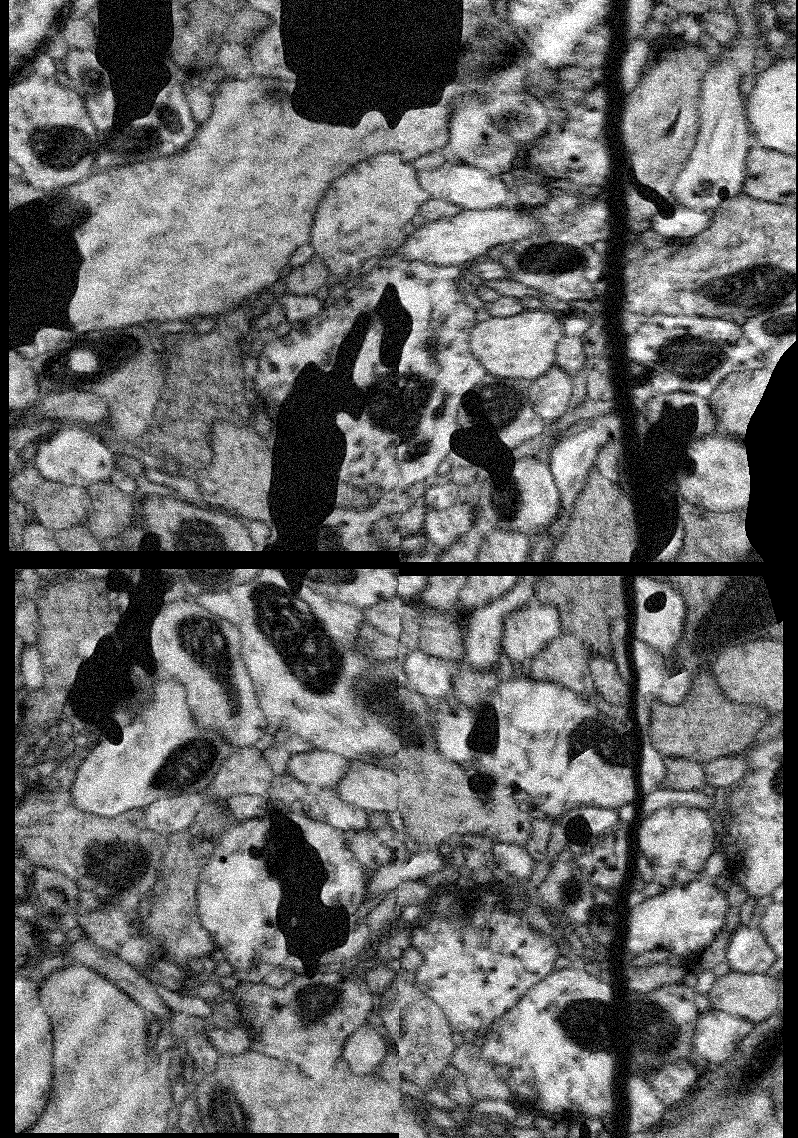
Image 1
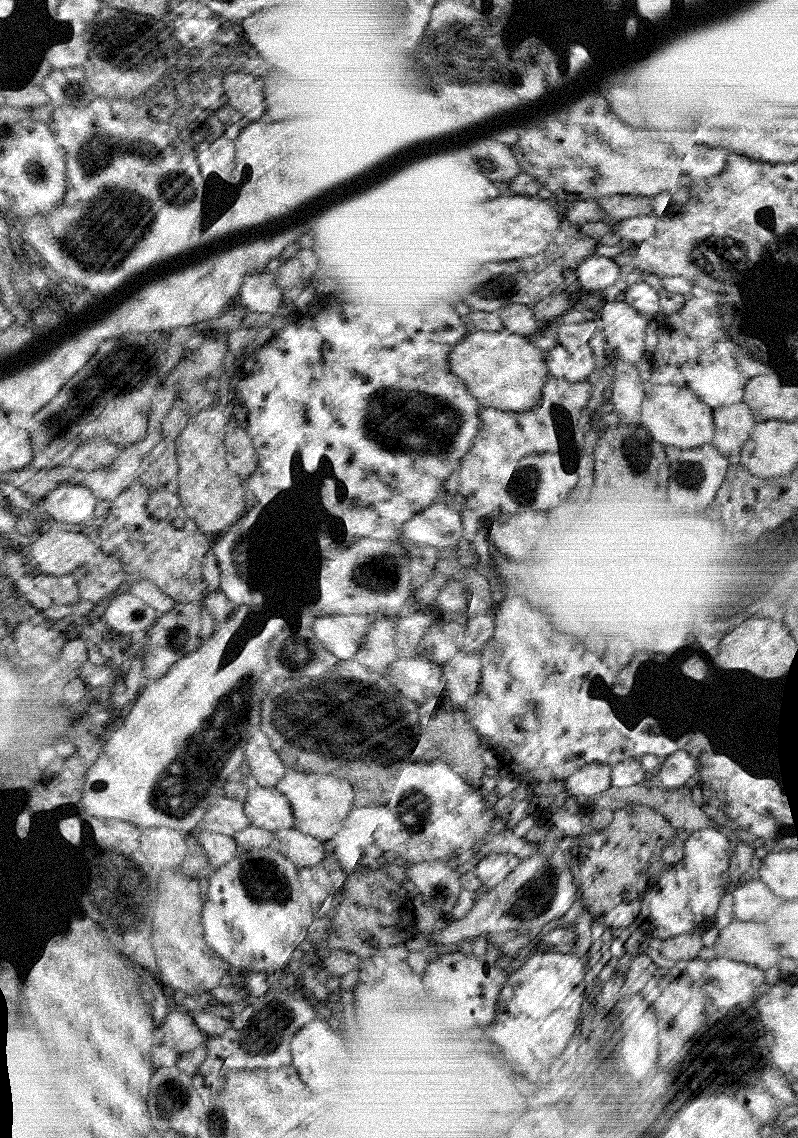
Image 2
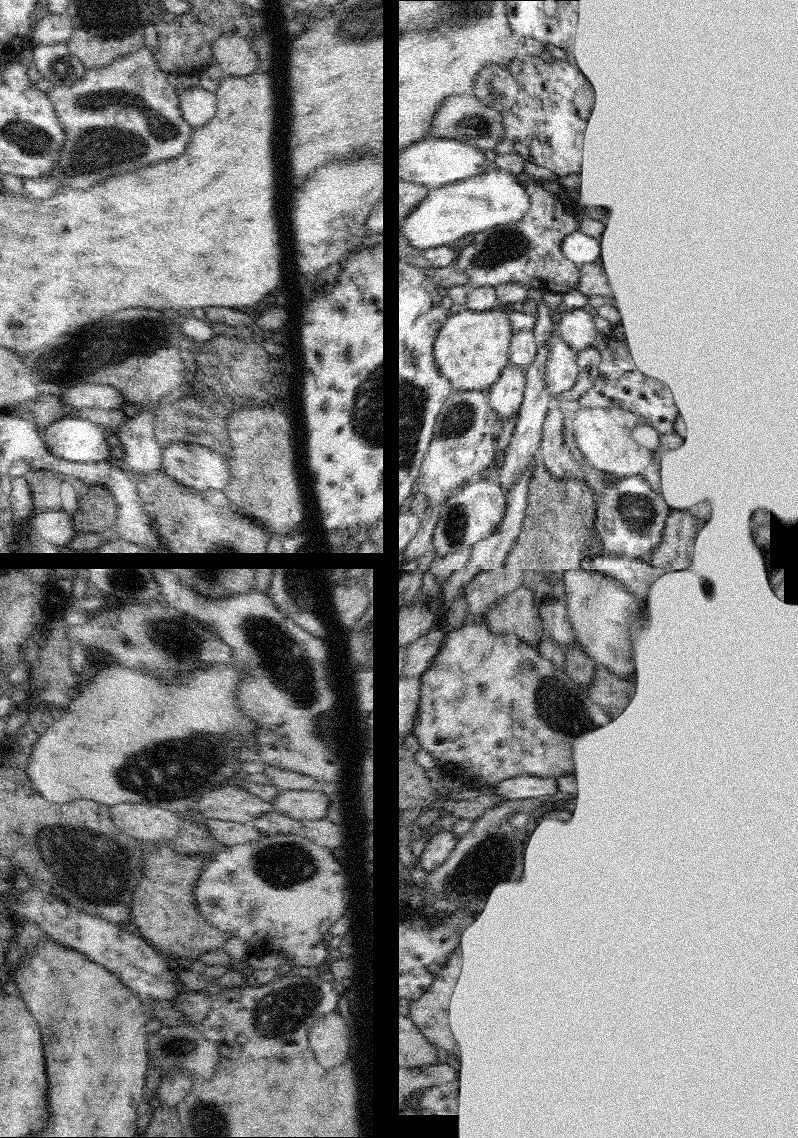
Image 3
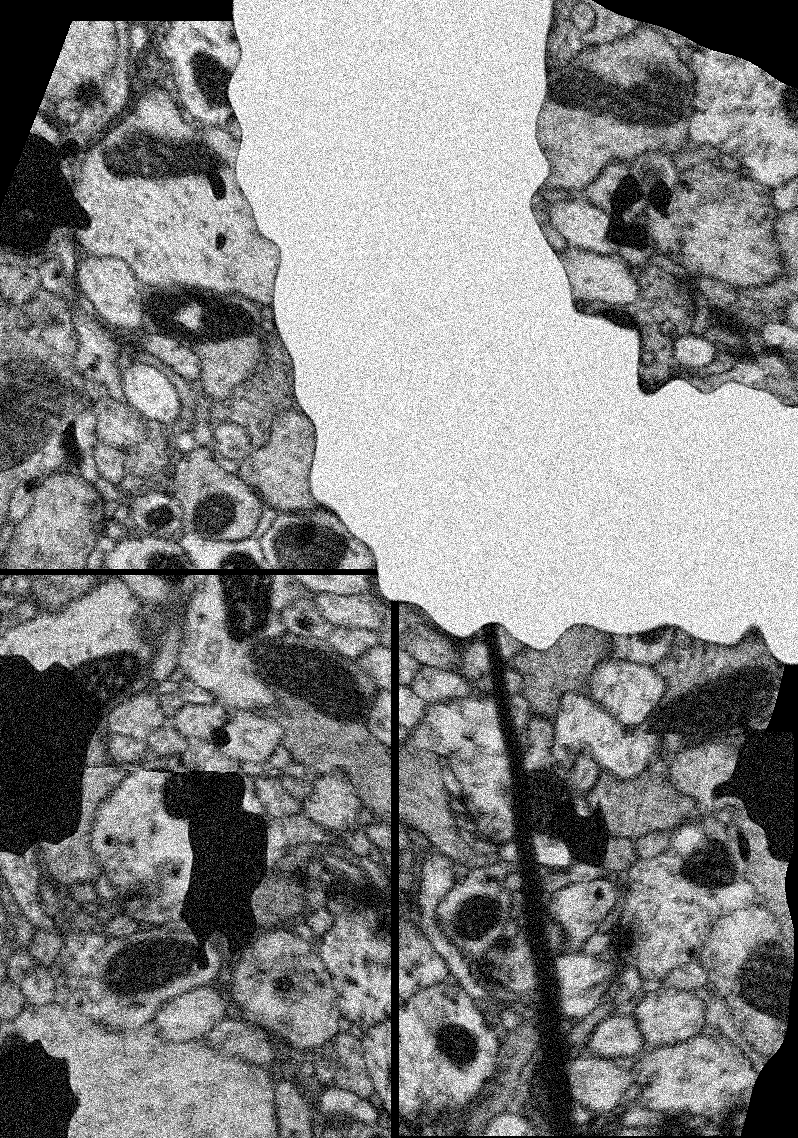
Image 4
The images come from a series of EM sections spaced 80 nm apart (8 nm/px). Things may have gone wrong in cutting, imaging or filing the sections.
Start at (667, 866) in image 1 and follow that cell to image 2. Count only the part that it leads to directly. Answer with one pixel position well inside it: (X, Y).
(675, 770)

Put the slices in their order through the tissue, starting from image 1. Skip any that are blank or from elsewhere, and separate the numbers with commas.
1, 4, 3, 2

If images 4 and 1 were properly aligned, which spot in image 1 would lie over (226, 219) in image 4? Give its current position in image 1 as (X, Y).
(98, 261)

